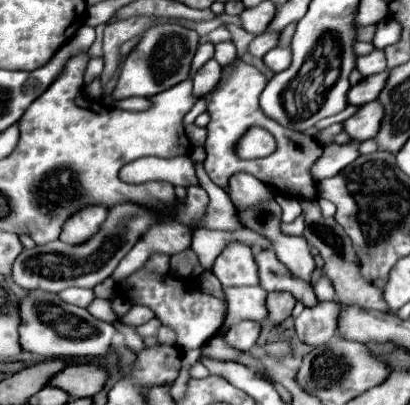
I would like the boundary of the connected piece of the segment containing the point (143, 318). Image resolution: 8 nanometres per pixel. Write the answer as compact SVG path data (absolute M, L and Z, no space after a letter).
M133 305L131 309L129 309L129 313L121 319L123 323L127 323L127 325L143 325L143 323L147 323L149 319L153 319L155 317L155 313L149 309L149 307L145 307L145 305Z

